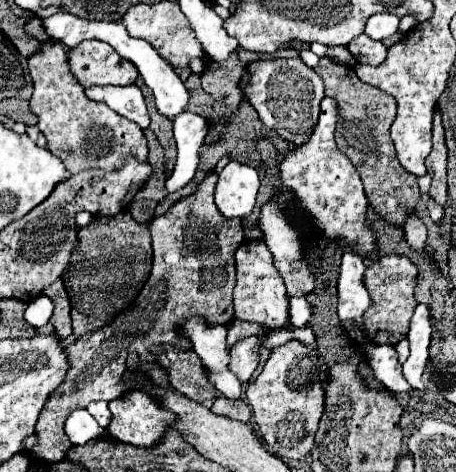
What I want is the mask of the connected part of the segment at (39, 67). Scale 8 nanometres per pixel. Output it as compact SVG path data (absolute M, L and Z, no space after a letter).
M44 43L38 53L28 59L28 69L34 81L34 93L30 99L30 111L38 115L38 127L48 141L48 149L52 155L60 157L70 173L78 173L80 169L116 169L124 161L124 155L136 155L138 159L146 159L146 137L142 129L108 109L108 105L90 101L84 95L84 87L76 81L70 71L66 53L60 45Z

